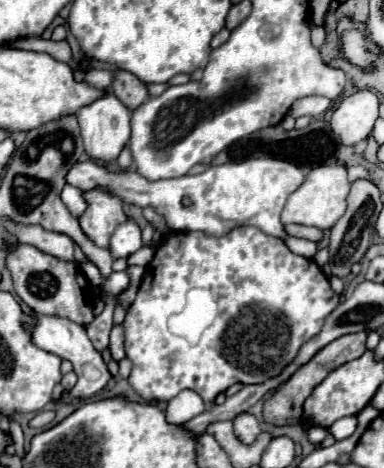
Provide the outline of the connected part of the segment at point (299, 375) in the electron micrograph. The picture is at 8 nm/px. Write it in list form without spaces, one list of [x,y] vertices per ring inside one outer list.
[[[366,331],[342,335],[342,337],[334,339],[334,343],[328,343],[326,347],[322,347],[322,351],[318,351],[318,355],[314,355],[314,359],[310,359],[306,365],[302,365],[302,367],[282,385],[282,389],[278,389],[276,395],[264,403],[264,419],[266,419],[268,423],[274,423],[274,425],[284,425],[286,421],[296,419],[302,427],[310,427],[310,423],[306,423],[306,421],[300,419],[304,399],[310,395],[310,391],[312,391],[330,371],[334,371],[336,367],[340,367],[340,365],[344,365],[344,363],[348,363],[348,361],[360,357],[364,351],[366,351]]]

